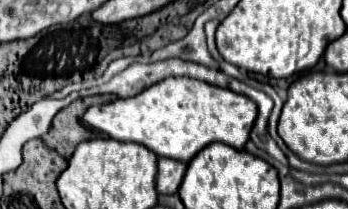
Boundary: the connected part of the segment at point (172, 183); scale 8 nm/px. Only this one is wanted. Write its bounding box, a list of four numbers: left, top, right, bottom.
[156,157,186,193]

